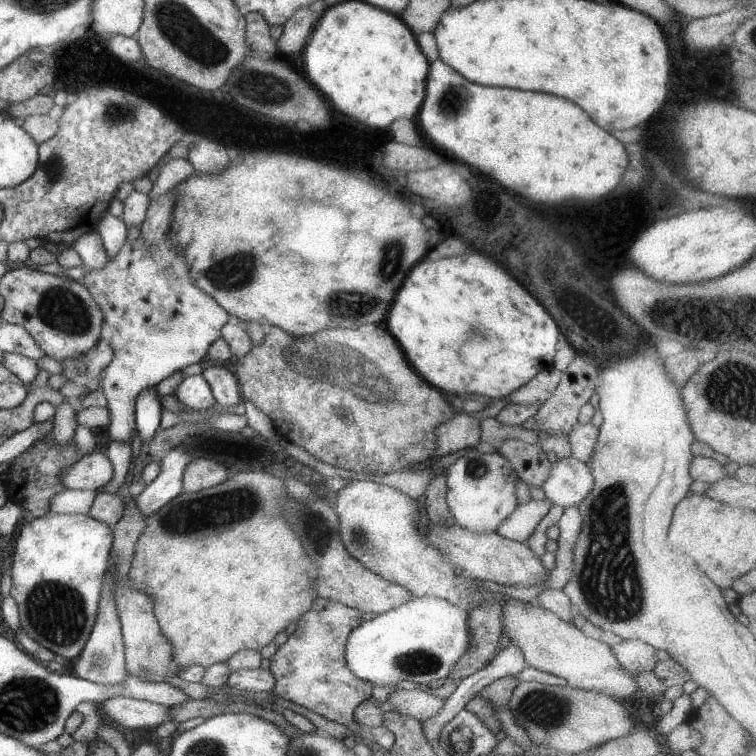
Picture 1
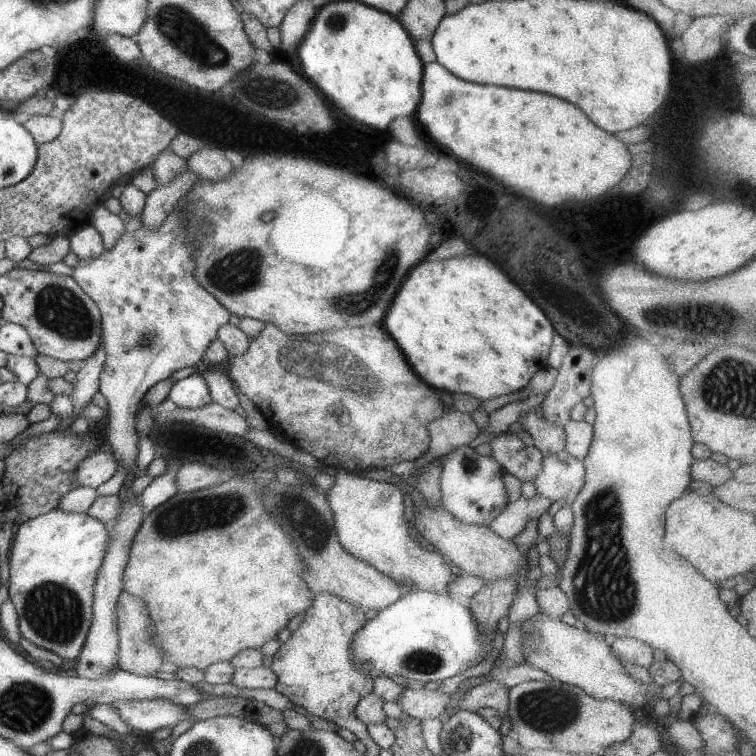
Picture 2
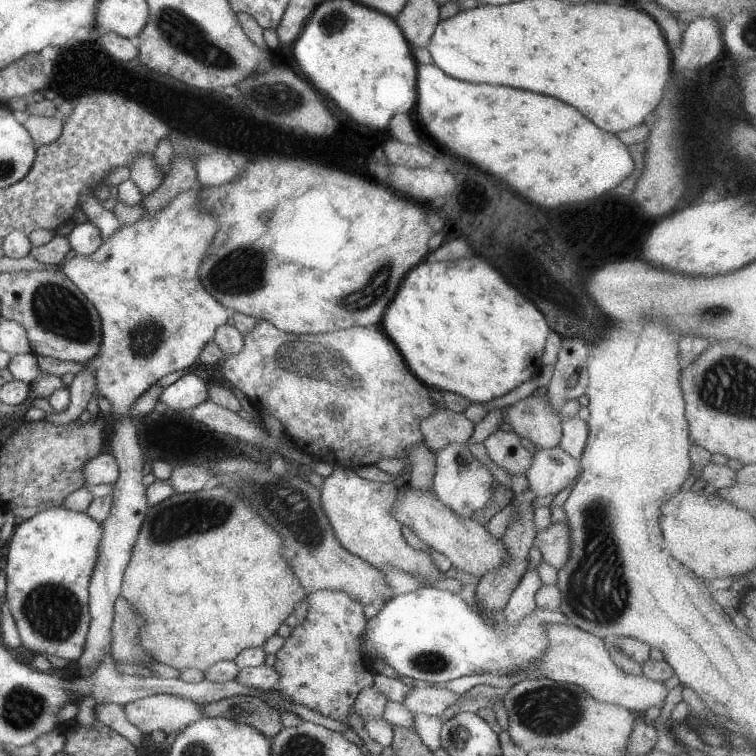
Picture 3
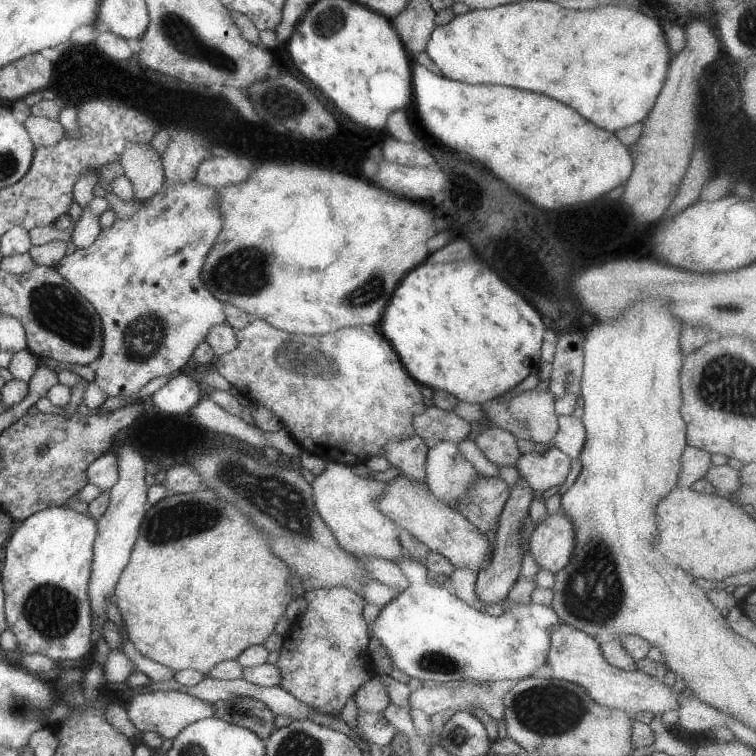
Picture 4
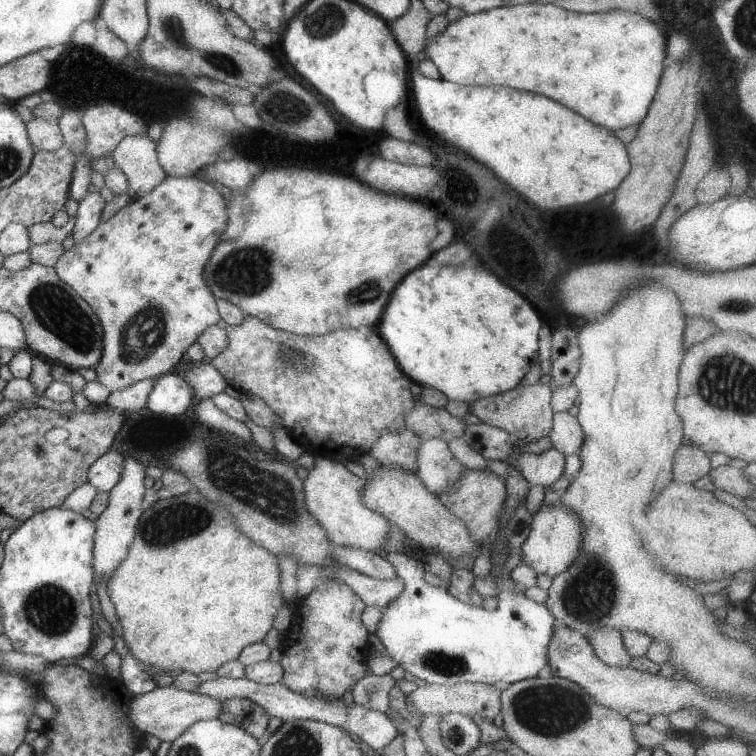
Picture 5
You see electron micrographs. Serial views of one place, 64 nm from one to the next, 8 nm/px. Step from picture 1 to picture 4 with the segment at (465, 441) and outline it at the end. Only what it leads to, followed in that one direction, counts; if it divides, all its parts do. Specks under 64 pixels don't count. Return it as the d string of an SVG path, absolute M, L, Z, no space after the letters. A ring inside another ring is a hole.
M431 404L424 408L422 414L414 416L412 426L415 435L420 436L427 447L441 441L460 443L471 432L471 424L454 411L440 409Z

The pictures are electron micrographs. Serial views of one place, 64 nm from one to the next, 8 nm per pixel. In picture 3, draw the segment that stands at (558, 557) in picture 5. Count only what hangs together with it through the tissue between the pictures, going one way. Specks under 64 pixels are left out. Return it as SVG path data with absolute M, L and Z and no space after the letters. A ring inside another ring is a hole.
M556 522L537 532L533 546L540 550L543 562L560 571L570 558L570 544L570 526Z

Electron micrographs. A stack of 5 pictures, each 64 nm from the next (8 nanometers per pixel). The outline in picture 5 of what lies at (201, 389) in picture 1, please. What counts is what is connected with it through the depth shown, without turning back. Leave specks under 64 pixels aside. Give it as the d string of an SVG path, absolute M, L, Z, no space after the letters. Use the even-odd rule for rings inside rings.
M166 373L157 378L149 394L148 408L162 415L178 416L194 403L193 390L178 374Z

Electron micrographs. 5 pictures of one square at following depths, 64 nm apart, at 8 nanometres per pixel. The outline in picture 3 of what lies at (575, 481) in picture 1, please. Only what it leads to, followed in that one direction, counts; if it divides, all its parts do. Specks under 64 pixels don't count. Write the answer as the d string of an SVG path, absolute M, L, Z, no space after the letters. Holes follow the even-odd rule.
M558 447L538 449L524 476L538 496L557 495L570 486L581 472L581 462Z

